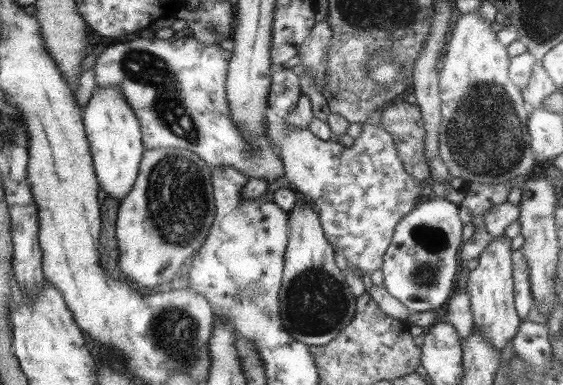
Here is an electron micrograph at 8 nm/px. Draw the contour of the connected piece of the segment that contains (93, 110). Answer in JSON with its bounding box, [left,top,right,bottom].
[81,85,144,203]

